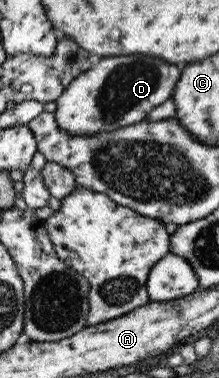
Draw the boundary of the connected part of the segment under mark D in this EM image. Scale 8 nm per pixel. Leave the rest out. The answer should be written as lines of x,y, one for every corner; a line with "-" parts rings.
148,55
96,58
93,66
77,75
56,100
59,127
70,135
96,135
98,132
134,125
173,96
180,69
172,63

